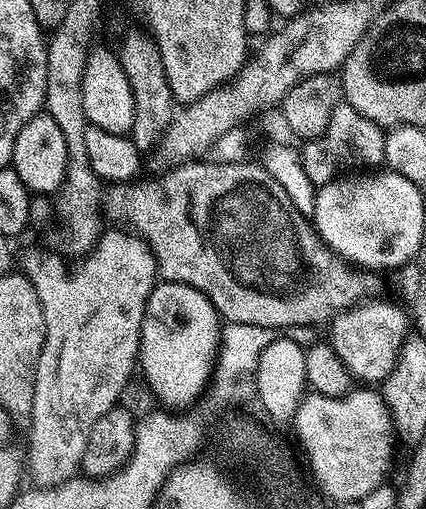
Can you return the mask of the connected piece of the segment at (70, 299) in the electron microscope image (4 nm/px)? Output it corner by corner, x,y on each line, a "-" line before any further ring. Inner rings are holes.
125,228
109,229
102,233
92,254
78,261
74,270
69,270
70,263
52,249
19,254
20,273
31,280
45,317
45,343
35,372
33,413
27,422
27,474
33,477
32,485
37,488
62,486
78,477
91,428
95,428
99,416
107,416
110,408
122,401
121,393
139,366
141,325
147,300
159,281
157,261
149,245
136,234

